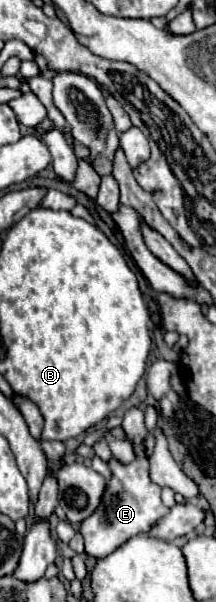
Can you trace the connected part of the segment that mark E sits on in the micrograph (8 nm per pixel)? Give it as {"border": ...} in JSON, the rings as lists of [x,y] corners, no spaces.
{"border":[[[111,457],[107,461],[107,467],[111,471],[111,477],[107,479],[105,495],[101,497],[97,511],[81,523],[81,535],[85,539],[85,553],[97,559],[109,555],[133,535],[149,533],[149,527],[153,527],[153,523],[157,523],[161,515],[169,513],[169,507],[165,507],[161,501],[161,487],[153,483],[149,477],[147,457],[135,457],[127,465]]]}

